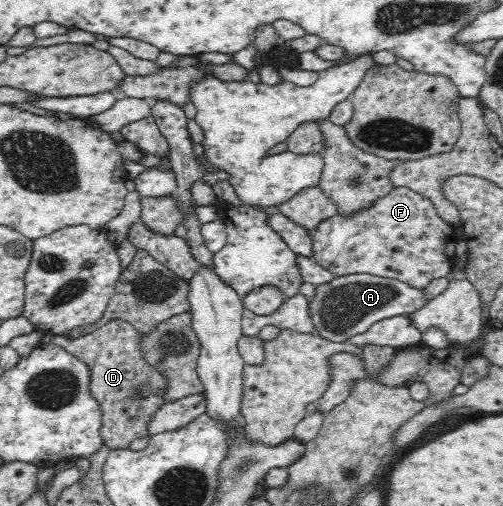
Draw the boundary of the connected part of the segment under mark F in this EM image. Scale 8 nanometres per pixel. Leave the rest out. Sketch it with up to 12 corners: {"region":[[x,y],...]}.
{"region":[[412,189],[309,230],[335,276],[449,277],[453,225]]}

